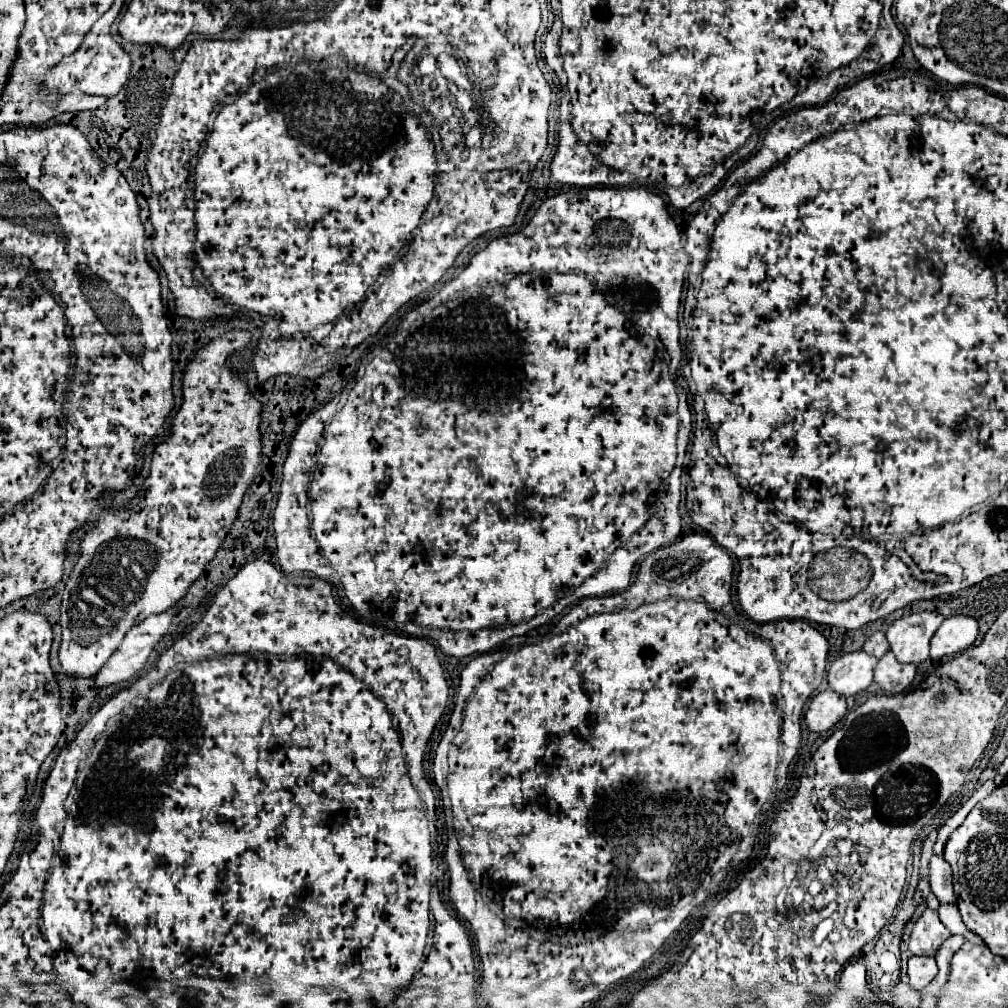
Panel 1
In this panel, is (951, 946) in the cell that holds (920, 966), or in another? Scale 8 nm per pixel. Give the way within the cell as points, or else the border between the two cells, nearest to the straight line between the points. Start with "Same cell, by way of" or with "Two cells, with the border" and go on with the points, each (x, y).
Two cells, with the border (927, 989), (927, 987), (931, 984), (931, 981), (935, 979), (938, 973), (938, 965), (934, 956)

